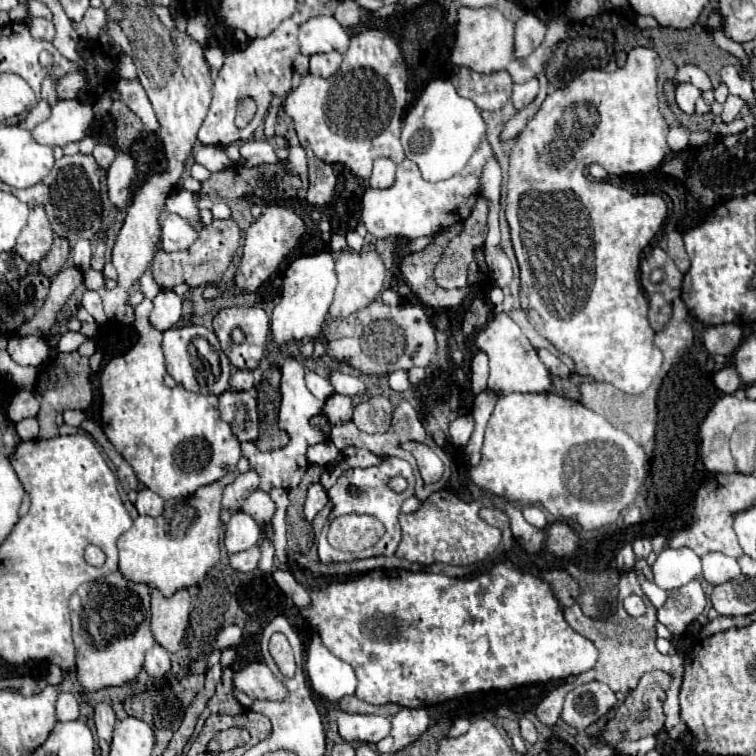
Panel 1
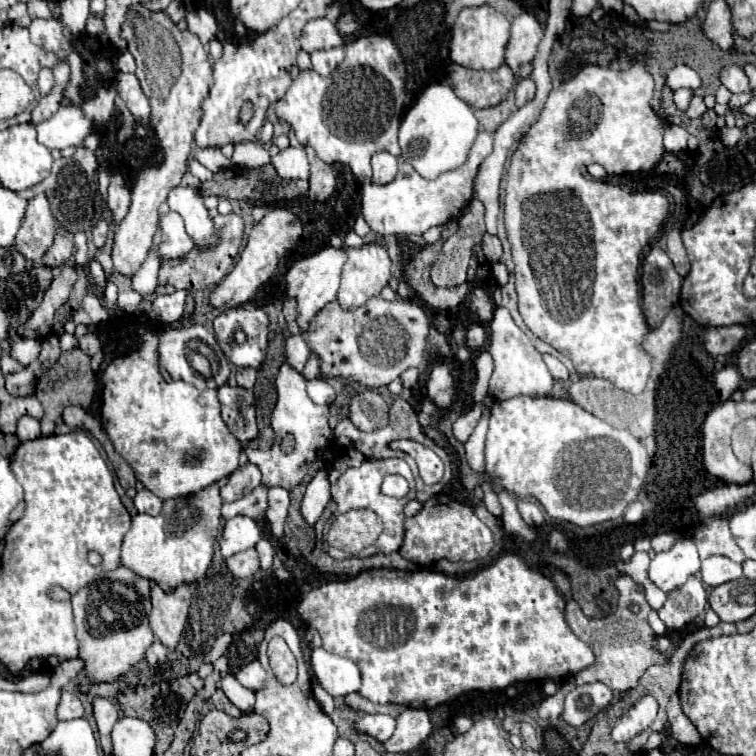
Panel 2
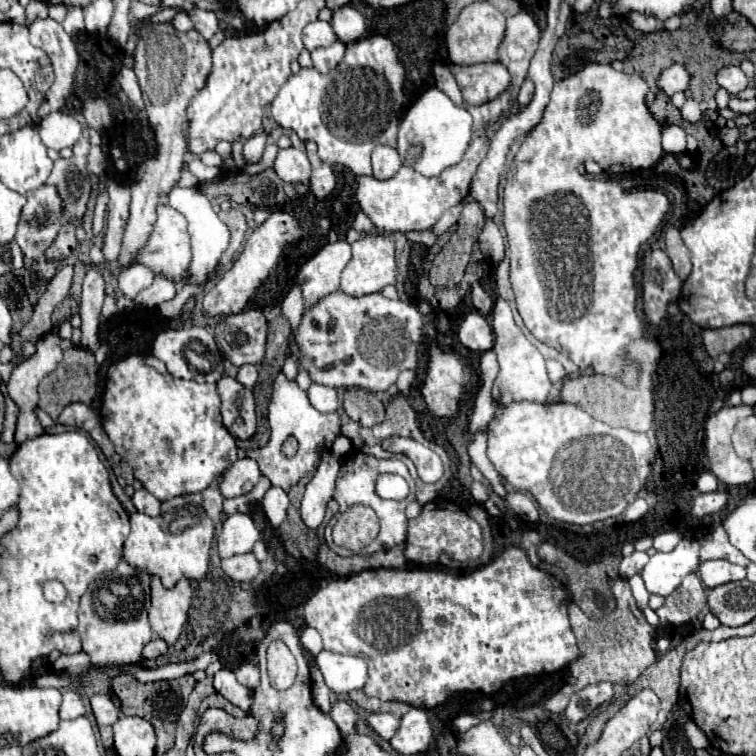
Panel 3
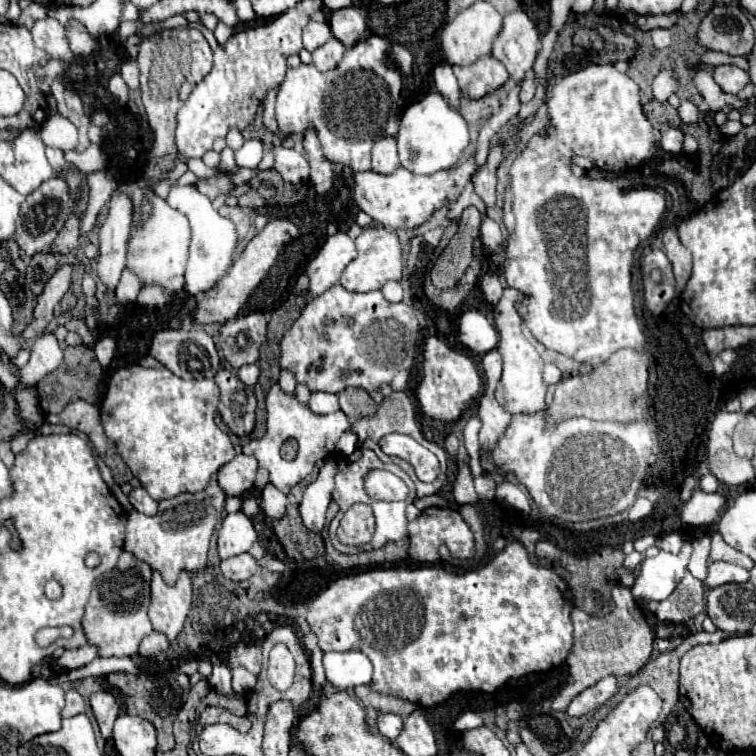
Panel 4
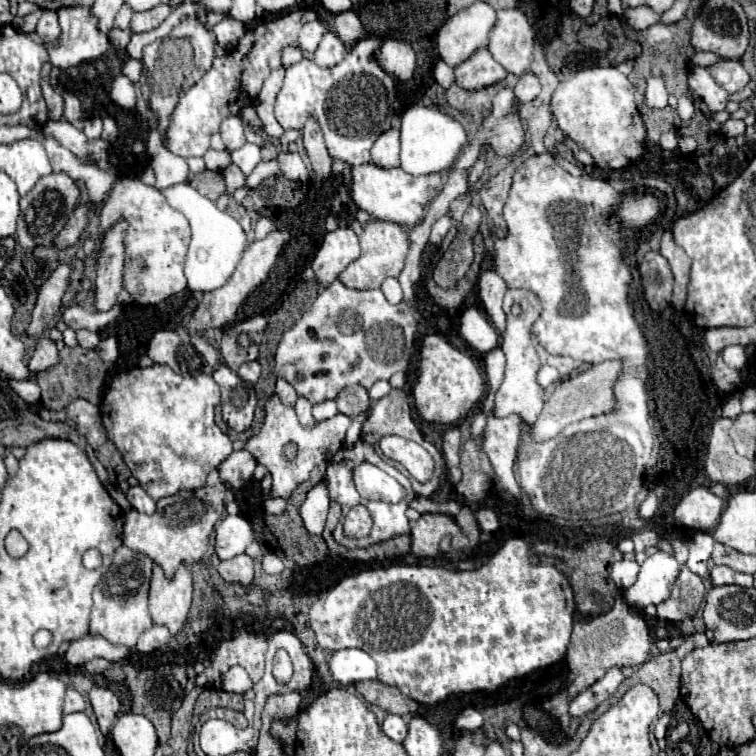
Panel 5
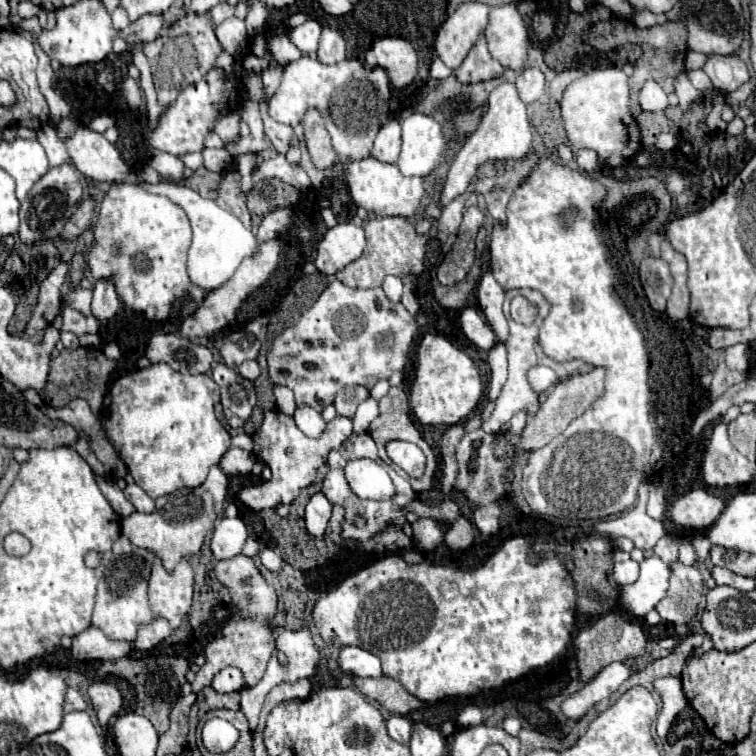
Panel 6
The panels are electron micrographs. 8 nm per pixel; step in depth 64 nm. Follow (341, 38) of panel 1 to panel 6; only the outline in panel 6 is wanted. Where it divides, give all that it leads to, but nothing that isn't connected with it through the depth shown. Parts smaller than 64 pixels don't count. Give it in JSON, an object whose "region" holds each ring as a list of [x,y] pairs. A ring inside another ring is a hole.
{"region":[[[306,20],[304,24],[288,30],[290,42],[304,54],[314,54],[318,50],[320,38],[320,24],[316,20]]]}

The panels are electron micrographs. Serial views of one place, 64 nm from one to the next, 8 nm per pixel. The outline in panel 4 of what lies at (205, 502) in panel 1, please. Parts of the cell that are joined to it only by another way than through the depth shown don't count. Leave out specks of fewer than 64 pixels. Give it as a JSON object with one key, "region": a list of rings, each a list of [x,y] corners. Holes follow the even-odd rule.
{"region":[[[212,476],[202,492],[184,492],[170,500],[162,500],[156,516],[146,516],[132,510],[126,522],[124,550],[140,556],[140,560],[158,570],[168,584],[174,584],[182,570],[202,570],[206,566],[210,538],[216,522],[224,512],[225,500],[224,490],[216,482],[216,476]]]}

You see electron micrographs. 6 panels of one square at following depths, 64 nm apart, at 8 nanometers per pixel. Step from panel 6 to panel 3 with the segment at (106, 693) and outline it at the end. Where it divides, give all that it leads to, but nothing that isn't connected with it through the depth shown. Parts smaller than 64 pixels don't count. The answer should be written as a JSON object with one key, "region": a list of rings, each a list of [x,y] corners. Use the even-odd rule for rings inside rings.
{"region":[[[96,694],[90,698],[98,728],[100,728],[100,738],[104,742],[106,748],[112,746],[112,724],[120,718],[120,710],[118,706],[112,702],[112,698],[108,694]]]}

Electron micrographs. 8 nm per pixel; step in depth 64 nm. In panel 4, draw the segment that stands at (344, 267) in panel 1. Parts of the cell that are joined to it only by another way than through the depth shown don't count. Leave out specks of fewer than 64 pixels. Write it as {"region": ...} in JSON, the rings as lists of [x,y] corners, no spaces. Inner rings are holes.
{"region":[[[369,226],[362,230],[356,238],[358,256],[346,266],[342,272],[340,284],[352,292],[370,292],[380,290],[384,282],[388,280],[400,280],[402,278],[402,242],[396,236],[396,230],[390,230],[383,226]]]}

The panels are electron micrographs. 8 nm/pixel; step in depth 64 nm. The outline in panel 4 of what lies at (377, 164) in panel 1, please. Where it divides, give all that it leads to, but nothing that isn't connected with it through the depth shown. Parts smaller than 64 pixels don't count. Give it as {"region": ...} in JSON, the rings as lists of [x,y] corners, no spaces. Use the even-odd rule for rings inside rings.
{"region":[[[384,136],[372,148],[372,170],[374,172],[394,172],[400,166],[398,148],[394,136]]]}

